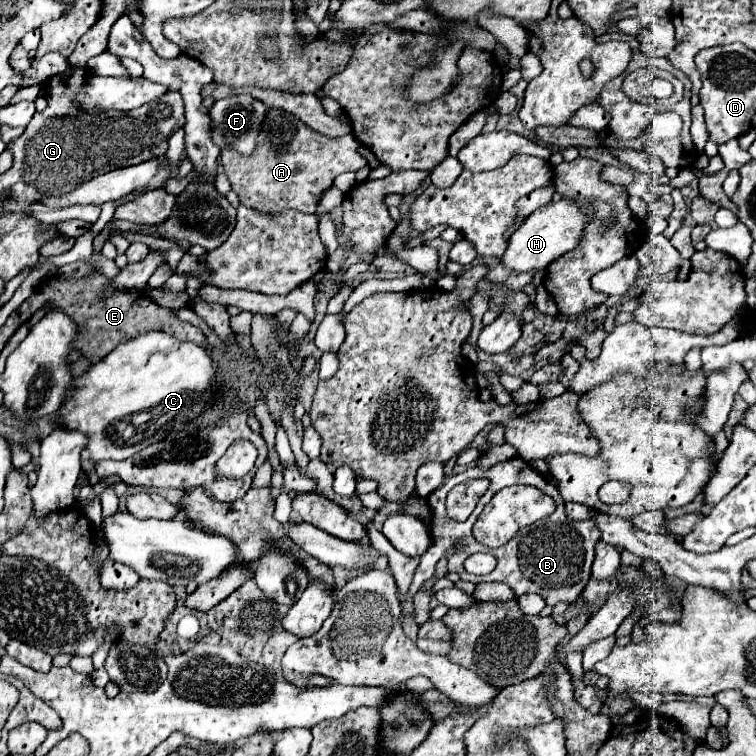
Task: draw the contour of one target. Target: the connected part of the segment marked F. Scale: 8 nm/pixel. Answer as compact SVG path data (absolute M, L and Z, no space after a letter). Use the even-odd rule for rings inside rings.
M234 93L228 95L224 99L218 99L212 103L212 107L208 109L208 115L212 119L212 141L220 147L220 149L234 149L240 155L252 155L256 149L256 139L260 135L262 123L266 119L268 113L268 105L254 99L248 93Z

